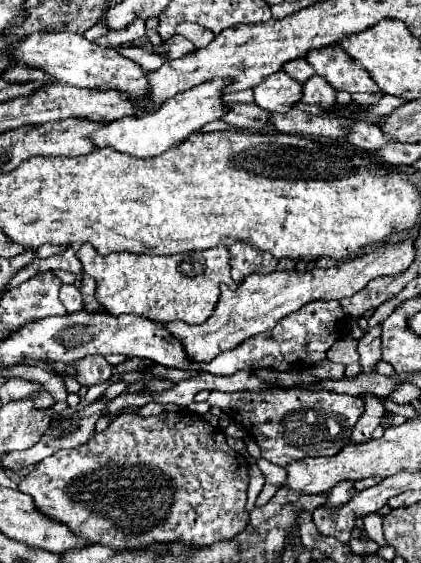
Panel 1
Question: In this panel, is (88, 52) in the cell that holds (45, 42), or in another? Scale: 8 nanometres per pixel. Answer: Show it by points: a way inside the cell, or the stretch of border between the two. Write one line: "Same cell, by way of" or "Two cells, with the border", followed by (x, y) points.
Same cell, by way of (74, 57)

